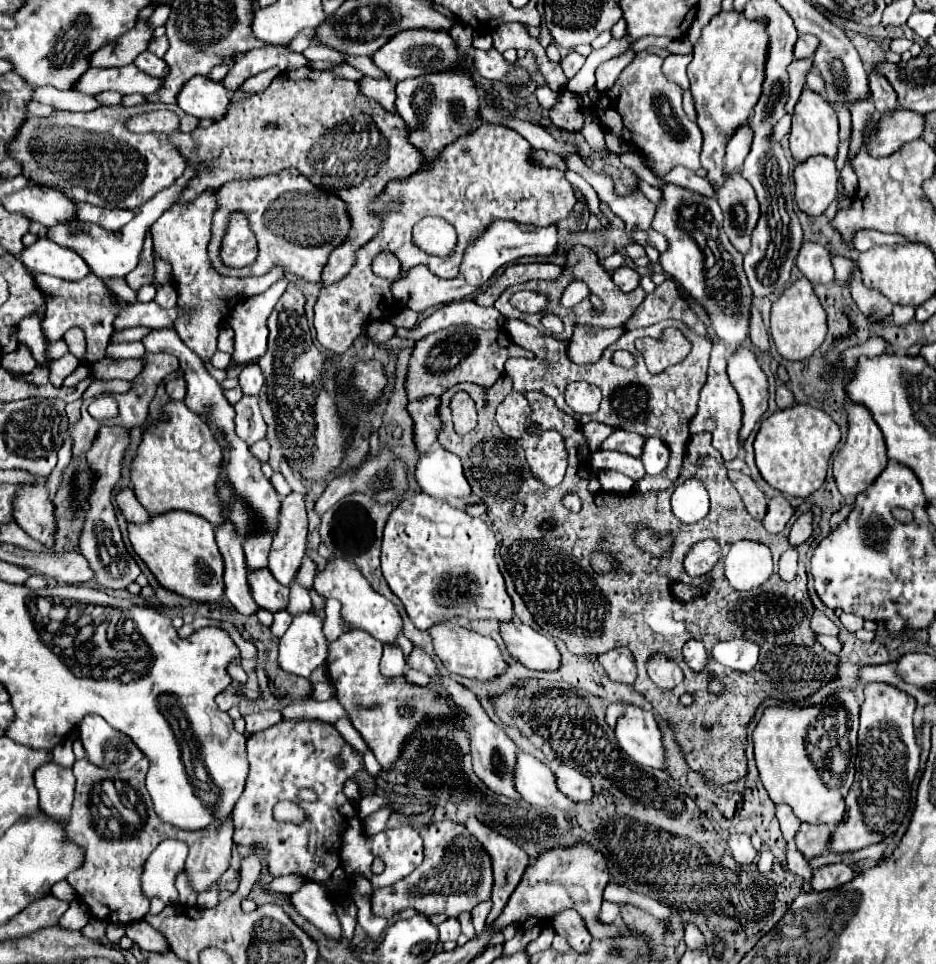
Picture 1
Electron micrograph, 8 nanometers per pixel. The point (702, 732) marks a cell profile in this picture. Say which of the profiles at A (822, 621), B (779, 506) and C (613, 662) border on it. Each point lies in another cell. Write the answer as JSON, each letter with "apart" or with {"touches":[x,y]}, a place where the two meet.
{"A":{"touches":[809,623]},"B":{"touches":[774,533]},"C":{"touches":[632,656]}}

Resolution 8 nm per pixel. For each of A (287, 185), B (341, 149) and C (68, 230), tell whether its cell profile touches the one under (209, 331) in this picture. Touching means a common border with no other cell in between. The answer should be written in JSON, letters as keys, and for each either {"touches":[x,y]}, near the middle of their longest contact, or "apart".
{"A":{"touches":[210,261]},"B":{"touches":[195,198]},"C":{"touches":[161,214]}}

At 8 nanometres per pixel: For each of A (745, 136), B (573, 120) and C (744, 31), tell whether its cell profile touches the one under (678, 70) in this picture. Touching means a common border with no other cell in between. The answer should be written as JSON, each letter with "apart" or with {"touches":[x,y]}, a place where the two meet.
{"A":"apart","B":"apart","C":{"touches":[686,71]}}

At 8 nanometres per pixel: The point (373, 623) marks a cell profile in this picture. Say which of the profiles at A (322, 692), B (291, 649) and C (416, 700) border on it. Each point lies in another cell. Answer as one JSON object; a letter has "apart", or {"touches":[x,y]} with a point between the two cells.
{"A":"apart","B":"apart","C":{"touches":[370,634]}}

